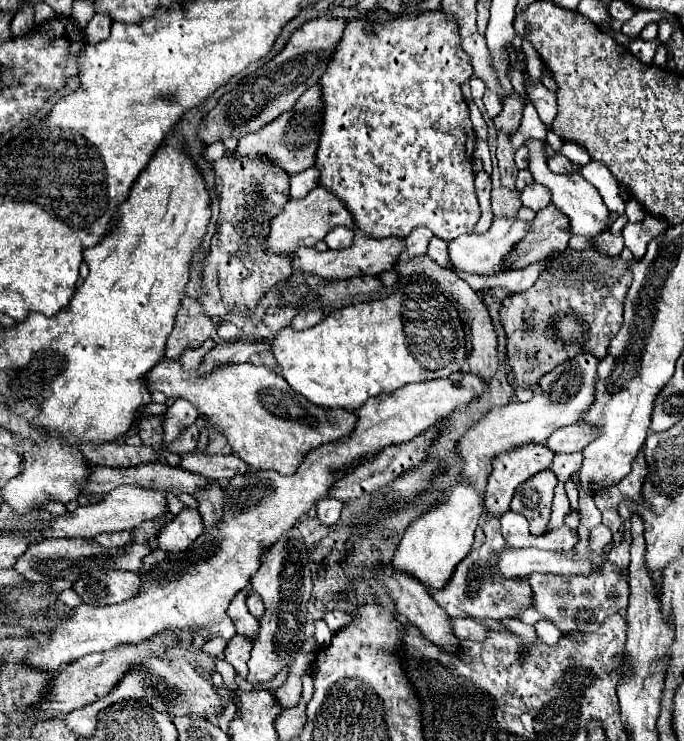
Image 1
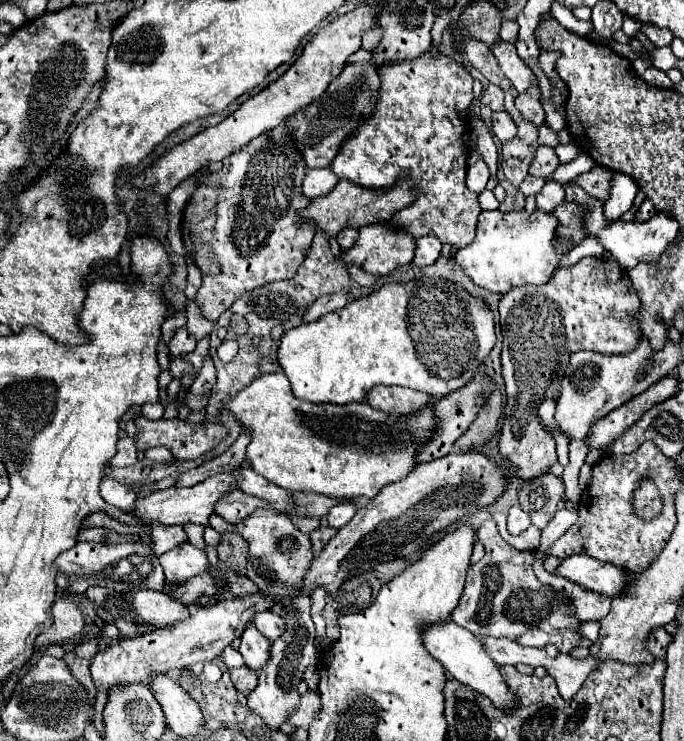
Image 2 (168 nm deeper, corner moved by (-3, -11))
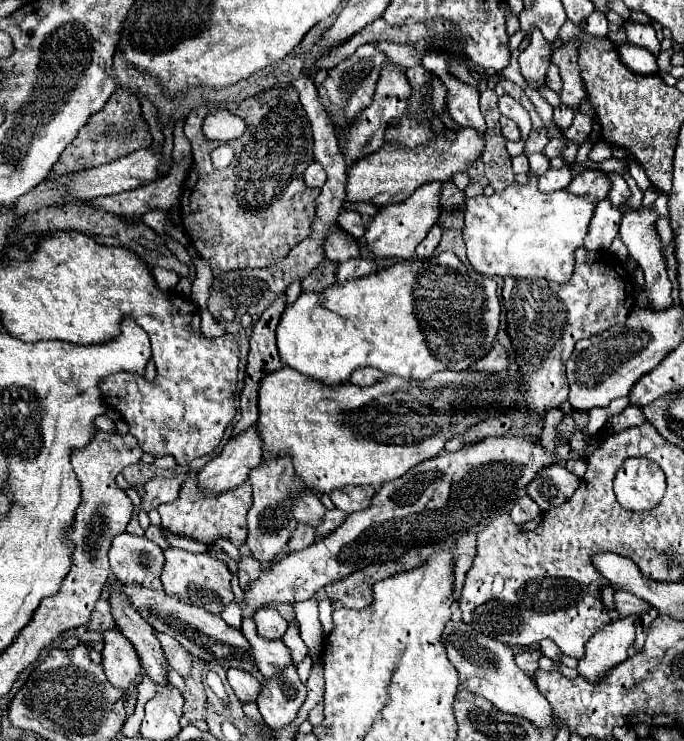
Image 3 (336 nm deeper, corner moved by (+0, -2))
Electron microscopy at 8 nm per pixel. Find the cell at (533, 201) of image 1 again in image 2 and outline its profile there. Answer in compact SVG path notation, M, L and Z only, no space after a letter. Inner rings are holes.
M548 181L536 195L536 207L546 213L552 213L562 201L564 201L564 187L556 181Z

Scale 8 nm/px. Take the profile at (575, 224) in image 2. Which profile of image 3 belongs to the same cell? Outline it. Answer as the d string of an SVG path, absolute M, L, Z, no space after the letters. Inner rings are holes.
M585 170L567 186L571 194L591 194L595 200L607 198L611 182L607 182L607 172L603 170Z

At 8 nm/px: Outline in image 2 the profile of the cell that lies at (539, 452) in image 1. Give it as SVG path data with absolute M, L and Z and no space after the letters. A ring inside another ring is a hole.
M584 257L580 259L576 265L572 267L562 267L562 269L556 269L554 275L550 277L548 283L544 285L522 285L522 287L514 287L512 291L504 293L500 297L500 327L502 327L502 377L506 381L506 407L504 407L504 421L502 421L502 429L500 429L500 437L498 437L498 451L502 455L504 461L508 461L508 469L512 471L512 475L520 481L532 481L536 479L538 475L544 475L556 461L556 443L552 439L552 435L542 427L540 423L540 417L538 417L538 405L542 403L542 399L546 397L552 397L556 399L556 395L560 393L560 371L558 367L568 367L568 359L574 351L594 351L594 353L602 353L602 355L624 355L624 353L630 353L632 347L636 347L638 343L638 329L634 327L634 323L630 321L636 311L640 309L640 299L630 283L630 277L628 273L616 263L616 261L606 261L606 259L598 259L598 257Z

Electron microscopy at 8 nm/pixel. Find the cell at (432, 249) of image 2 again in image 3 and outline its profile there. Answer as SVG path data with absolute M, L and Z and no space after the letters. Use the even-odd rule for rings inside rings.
M435 224L435 226L429 230L429 234L425 236L425 240L417 246L417 258L427 258L427 256L431 256L431 254L435 252L439 240L441 240L441 228Z

